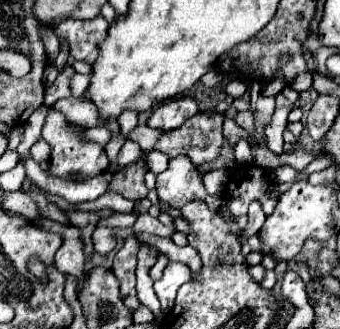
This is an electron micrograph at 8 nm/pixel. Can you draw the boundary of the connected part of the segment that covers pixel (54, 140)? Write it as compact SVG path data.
M48 119L42 139L52 147L48 173L66 181L86 181L108 169L108 157L98 143L84 143L56 119Z

